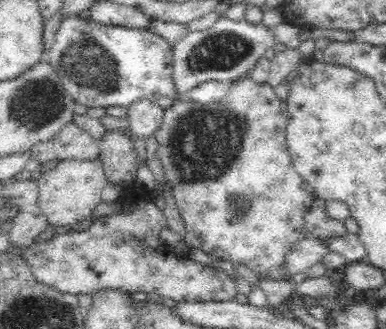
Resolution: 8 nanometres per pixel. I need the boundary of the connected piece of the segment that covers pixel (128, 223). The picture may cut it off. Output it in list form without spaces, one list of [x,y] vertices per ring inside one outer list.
[[[138,183],[122,188],[119,198],[112,203],[117,205],[116,212],[96,218],[89,227],[86,227],[86,229],[82,231],[53,234],[52,238],[47,241],[40,241],[40,243],[38,242],[35,244],[32,243],[30,246],[25,248],[22,259],[28,264],[28,266],[30,266],[30,268],[32,268],[32,273],[38,281],[45,283],[47,286],[50,286],[55,290],[61,291],[62,293],[68,293],[70,295],[80,295],[83,293],[91,294],[93,291],[110,288],[112,290],[119,289],[123,292],[128,292],[129,294],[138,293],[138,291],[143,291],[146,294],[156,293],[160,295],[160,297],[174,299],[174,301],[179,303],[186,303],[186,301],[206,303],[206,301],[228,301],[229,299],[234,298],[234,295],[237,293],[236,284],[232,282],[231,278],[228,277],[228,274],[226,274],[222,268],[217,268],[215,271],[212,271],[212,266],[202,264],[201,262],[194,262],[194,265],[192,265],[192,263],[180,263],[180,261],[178,261],[180,255],[172,247],[168,247],[162,243],[159,235],[160,231],[167,227],[166,215],[164,214],[164,211],[160,210],[150,202],[152,198],[153,192],[146,191],[146,189],[142,188]]]

